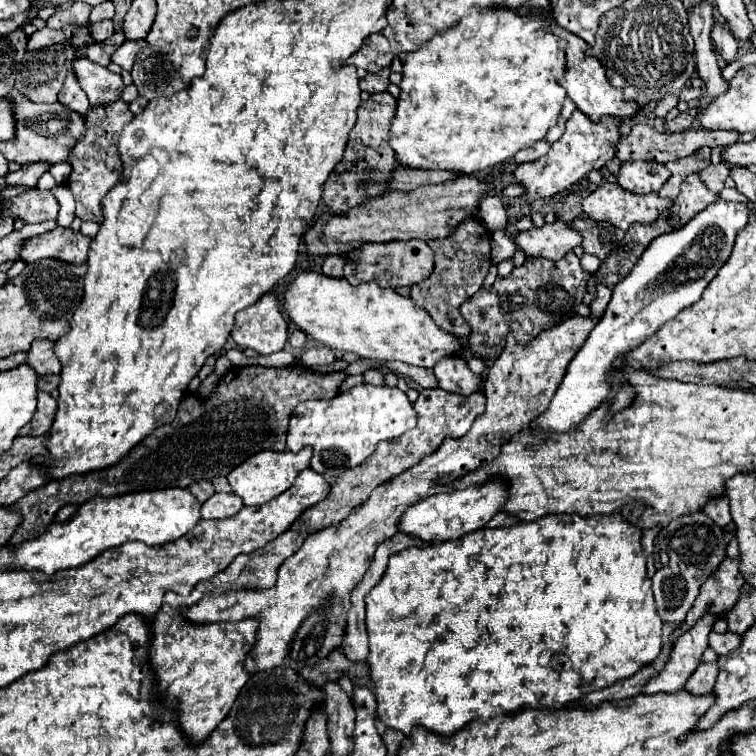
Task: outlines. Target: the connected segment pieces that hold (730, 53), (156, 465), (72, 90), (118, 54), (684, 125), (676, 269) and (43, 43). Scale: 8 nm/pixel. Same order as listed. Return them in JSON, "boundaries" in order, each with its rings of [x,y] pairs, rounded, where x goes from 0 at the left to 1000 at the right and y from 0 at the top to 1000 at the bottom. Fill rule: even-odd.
{"boundaries":[[[[947,34],[942,40],[942,53],[944,53],[944,66],[955,74],[958,82],[971,82],[976,71],[976,53],[966,45],[966,40]]],[[[310,484],[294,503],[288,505],[283,521],[275,529],[265,529],[257,521],[243,521],[235,548],[228,556],[228,561],[212,563],[198,577],[185,585],[169,606],[159,608],[156,616],[130,622],[111,630],[93,630],[87,635],[66,635],[50,648],[37,651],[32,659],[26,659],[21,667],[13,669],[13,675],[24,677],[29,683],[24,698],[19,701],[11,722],[29,720],[34,714],[45,714],[53,706],[61,704],[61,698],[71,690],[74,677],[87,667],[111,667],[130,656],[159,656],[169,651],[188,651],[188,648],[206,648],[206,646],[249,646],[257,638],[265,635],[280,635],[286,630],[302,630],[315,614],[320,614],[333,601],[341,601],[347,595],[378,595],[378,571],[381,571],[381,556],[389,545],[389,540],[402,529],[437,529],[447,521],[450,508],[455,505],[458,495],[452,492],[437,492],[437,495],[421,495],[415,489],[399,487],[399,484],[378,484],[378,487],[349,487],[349,484]]],[[[95,93],[90,95],[90,103],[87,103],[87,111],[77,127],[77,135],[85,138],[90,146],[98,146],[103,148],[106,153],[114,153],[114,148],[119,146],[119,135],[116,135],[116,127],[111,124],[111,119],[103,114],[103,108],[98,106],[95,101]]],[[[167,53],[151,71],[148,71],[148,82],[153,82],[156,87],[161,87],[164,93],[175,93],[175,85],[180,79],[180,71],[190,63],[190,53]]],[[[923,146],[902,148],[902,151],[897,151],[892,159],[881,161],[881,164],[878,164],[878,172],[881,172],[881,175],[902,175],[902,172],[910,172],[910,169],[915,167],[918,156],[923,156]]],[[[952,262],[899,304],[862,317],[836,360],[812,378],[810,397],[796,423],[786,431],[778,450],[754,479],[735,524],[709,558],[728,571],[749,571],[749,566],[759,566],[765,556],[775,553],[794,532],[799,532],[807,519],[807,495],[812,495],[810,479],[844,460],[849,450],[862,444],[881,423],[889,423],[899,410],[929,392],[939,370],[960,349],[974,307],[976,302],[984,302],[987,294],[987,270],[960,267]]],[[[56,37],[56,40],[48,40],[45,45],[37,48],[37,61],[34,61],[34,66],[40,69],[40,66],[56,66],[56,63],[69,61],[69,58],[90,58],[98,40],[101,40],[101,37],[82,37],[82,40]]]]}

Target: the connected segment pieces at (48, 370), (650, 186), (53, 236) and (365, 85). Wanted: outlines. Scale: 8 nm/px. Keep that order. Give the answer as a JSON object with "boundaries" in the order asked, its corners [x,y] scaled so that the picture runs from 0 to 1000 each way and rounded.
{"boundaries":[[[[45,450],[40,463],[34,466],[34,481],[50,495],[50,497],[63,497],[63,495],[79,495],[79,476],[71,468],[71,455],[63,450]]],[[[828,214],[820,222],[817,243],[839,257],[860,257],[860,254],[870,254],[884,235],[886,228],[878,222],[878,217]]],[[[74,299],[61,310],[32,317],[24,341],[34,349],[48,347],[53,341],[77,341],[85,347],[108,349],[116,341],[119,320],[122,315],[114,315],[106,307],[98,307],[95,302]]],[[[505,90],[503,95],[497,95],[497,98],[481,98],[479,103],[476,103],[476,116],[479,119],[484,119],[487,124],[497,124],[497,122],[508,122],[511,119],[511,114],[516,111],[516,106],[513,106],[513,101],[516,101],[516,90]]]]}

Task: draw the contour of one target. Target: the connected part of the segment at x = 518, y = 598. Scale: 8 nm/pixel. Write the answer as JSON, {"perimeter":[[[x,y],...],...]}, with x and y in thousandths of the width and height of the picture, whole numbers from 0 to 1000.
{"perimeter":[[[728,680],[701,693],[677,693],[667,698],[638,698],[611,709],[611,714],[595,714],[571,720],[563,725],[542,722],[521,733],[513,751],[489,786],[484,788],[484,831],[489,841],[489,897],[500,926],[503,952],[537,974],[548,960],[563,960],[577,971],[601,971],[616,960],[619,952],[653,950],[661,944],[677,944],[688,939],[730,939],[743,937],[757,926],[770,923],[778,915],[810,907],[817,899],[833,897],[849,881],[868,873],[876,860],[876,820],[868,812],[862,791],[862,770],[854,759],[854,733],[849,728],[849,701],[820,680],[807,683],[765,683],[765,680]]]}

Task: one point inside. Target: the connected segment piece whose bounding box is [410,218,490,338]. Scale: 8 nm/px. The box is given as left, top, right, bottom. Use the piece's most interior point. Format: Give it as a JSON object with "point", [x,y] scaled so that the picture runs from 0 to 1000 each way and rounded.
{"point":[611,344]}

